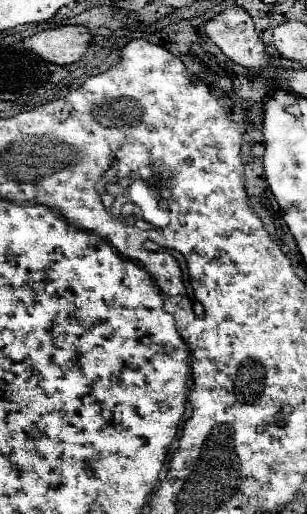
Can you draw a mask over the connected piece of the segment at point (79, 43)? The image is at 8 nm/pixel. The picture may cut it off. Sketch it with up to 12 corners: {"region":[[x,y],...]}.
{"region":[[58,26],[24,38],[52,64],[78,62],[90,44],[82,26]]}

